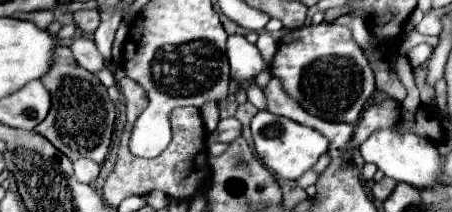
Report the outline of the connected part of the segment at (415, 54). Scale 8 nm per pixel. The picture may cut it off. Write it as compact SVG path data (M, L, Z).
M421 43L421 45L417 45L417 47L413 47L411 51L409 51L409 63L413 65L413 67L417 67L417 65L423 65L425 61L429 61L431 59L431 55L433 55L433 45L427 45L427 43Z

